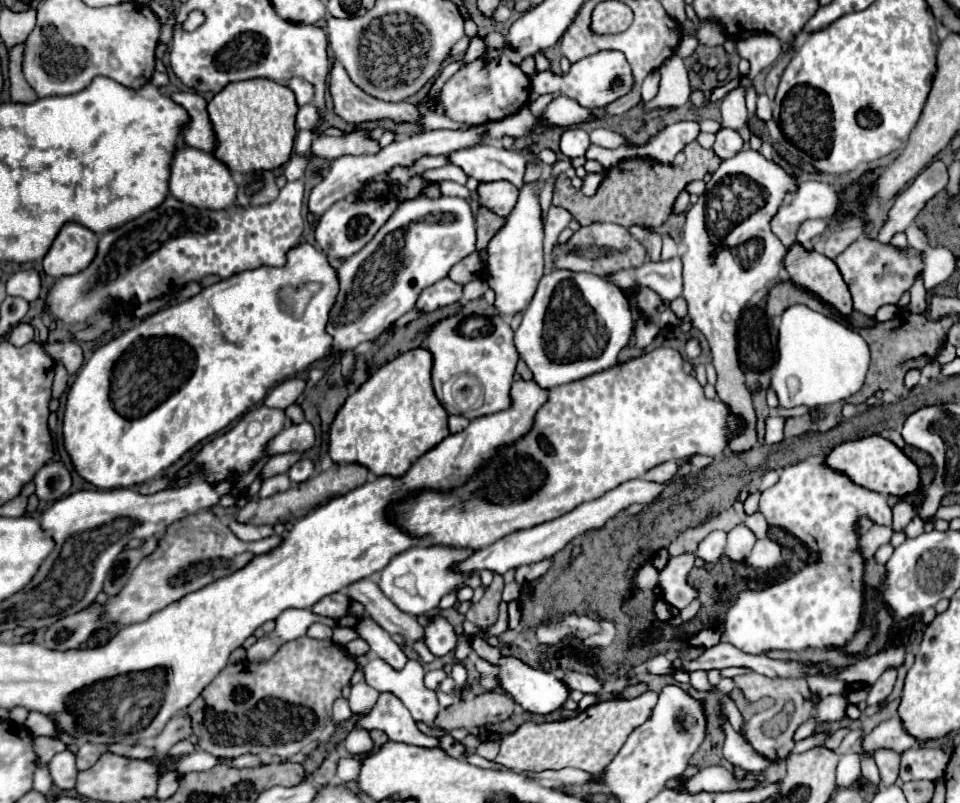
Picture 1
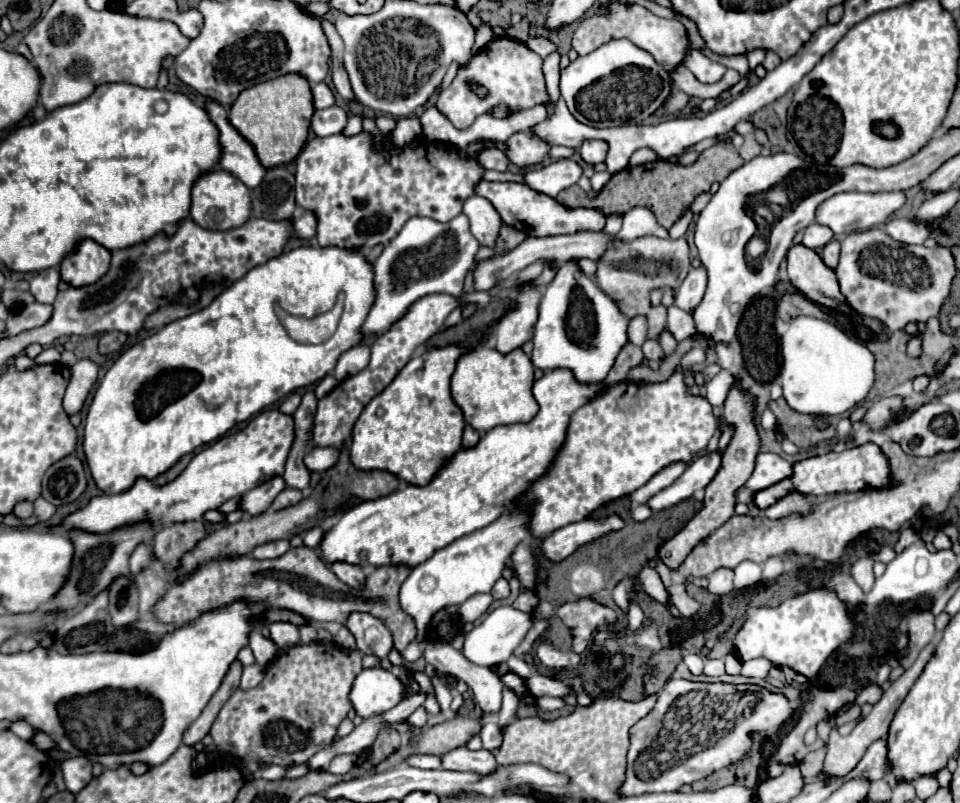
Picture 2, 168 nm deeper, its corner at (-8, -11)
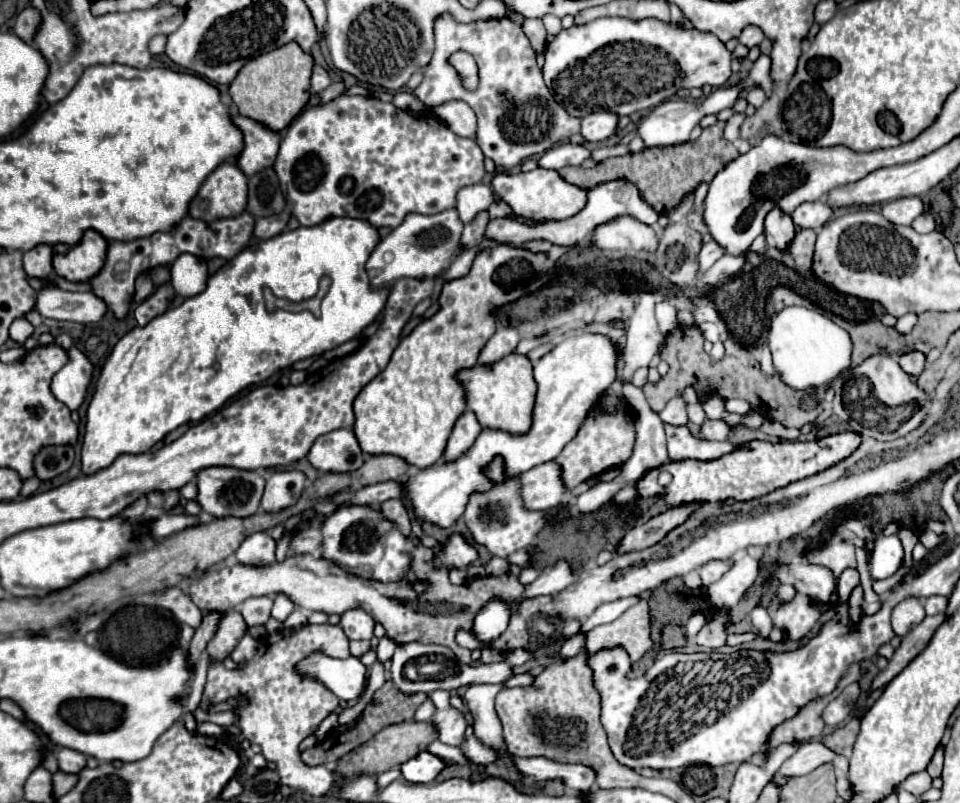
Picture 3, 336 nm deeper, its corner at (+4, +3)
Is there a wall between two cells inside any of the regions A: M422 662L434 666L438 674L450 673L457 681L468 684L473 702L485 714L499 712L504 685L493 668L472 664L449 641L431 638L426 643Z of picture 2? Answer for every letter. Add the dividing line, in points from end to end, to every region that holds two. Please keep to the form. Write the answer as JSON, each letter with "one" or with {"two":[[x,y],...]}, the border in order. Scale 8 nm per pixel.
{"A":"one"}

